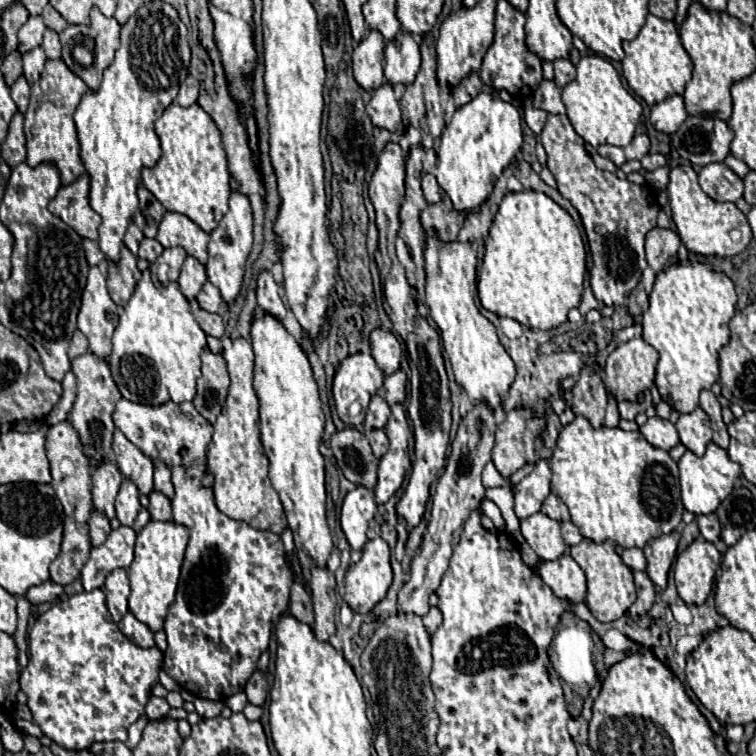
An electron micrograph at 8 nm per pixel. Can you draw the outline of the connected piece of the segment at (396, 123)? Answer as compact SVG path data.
M383 84L381 88L373 90L371 102L367 104L367 114L377 128L395 132L401 126L401 110L391 84Z

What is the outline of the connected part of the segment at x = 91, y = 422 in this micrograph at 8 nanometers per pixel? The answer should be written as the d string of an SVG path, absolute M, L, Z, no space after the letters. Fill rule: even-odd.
M85 352L77 356L71 364L73 364L73 374L77 376L77 400L67 420L71 420L73 428L79 432L83 440L83 448L91 460L91 466L95 468L101 460L111 456L111 440L113 440L113 430L115 430L111 414L115 410L115 402L121 398L121 392L117 390L113 382L109 362L95 356L93 352Z

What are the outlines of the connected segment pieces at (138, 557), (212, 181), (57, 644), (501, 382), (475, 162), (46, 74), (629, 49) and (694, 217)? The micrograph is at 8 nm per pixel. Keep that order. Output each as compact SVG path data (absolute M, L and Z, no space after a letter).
M149 520L147 526L137 532L135 540L135 558L129 566L129 580L131 580L131 596L129 596L129 610L135 614L135 618L143 624L147 624L153 632L163 628L167 608L175 600L179 570L183 564L185 546L189 540L189 530L183 524L177 524L173 520L159 522Z
M171 104L155 122L155 132L161 140L161 148L163 154L159 158L159 162L153 168L143 168L141 172L141 180L143 186L171 212L179 212L189 216L195 224L199 224L205 232L211 232L217 228L219 220L225 216L227 212L227 200L231 196L231 176L227 170L227 156L221 144L221 132L219 128L215 128L215 122L211 120L211 116L207 116L207 112L203 112L203 108L199 104L191 104L187 108L179 106L179 104Z
M91 590L91 592L81 592L81 594L75 594L71 598L67 598L65 602L59 602L55 604L53 608L49 608L45 614L41 614L35 622L35 626L31 628L29 632L29 666L21 672L21 678L19 678L19 684L21 684L21 690L25 692L27 696L27 706L33 714L33 722L43 730L45 736L49 736L53 742L57 744L63 744L63 748L89 748L91 744L95 742L109 742L109 740L119 740L119 742L125 742L127 740L127 728L139 718L145 714L145 704L151 696L151 688L155 684L159 684L159 670L163 666L163 652L157 648L157 646L151 646L151 648L141 648L137 644L131 644L131 640L119 630L119 626L113 622L107 606L105 606L105 594L101 590Z
M433 232L425 236L425 304L437 328L441 330L443 348L451 360L455 380L461 388L467 390L471 402L487 400L491 408L499 408L503 396L507 396L507 388L515 378L515 364L507 356L501 346L495 326L479 312L475 306L477 292L477 250L471 242L443 242Z
M483 90L471 102L457 108L449 124L441 132L441 146L437 150L435 176L439 186L455 208L471 212L487 192L495 186L499 172L507 168L521 152L523 132L519 110L497 98L495 90Z
M61 58L45 62L43 76L33 84L31 90L31 102L25 112L27 164L37 166L41 162L55 162L61 172L61 184L71 184L71 180L85 172L73 112L79 104L79 96L83 96L87 90L87 84L77 74L73 74Z
M649 14L637 38L623 42L623 50L625 50L625 58L621 60L623 76L627 84L631 86L631 90L637 96L641 96L649 106L657 104L659 100L665 100L671 94L683 94L685 84L691 80L693 64L679 40L675 22Z
M679 164L669 170L669 184L667 184L669 204L673 212L673 222L677 226L677 234L681 236L681 242L687 246L689 252L701 254L701 256L735 256L747 248L751 242L751 226L747 222L747 216L733 204L733 202L717 202L709 198L701 186L697 172L691 164Z

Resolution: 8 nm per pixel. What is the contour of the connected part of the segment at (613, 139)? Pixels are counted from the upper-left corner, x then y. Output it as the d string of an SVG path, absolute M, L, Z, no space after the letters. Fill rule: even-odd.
M597 54L583 56L577 64L577 76L563 88L563 104L575 132L591 146L613 144L627 146L641 118L641 104L623 88L617 70L609 60Z

